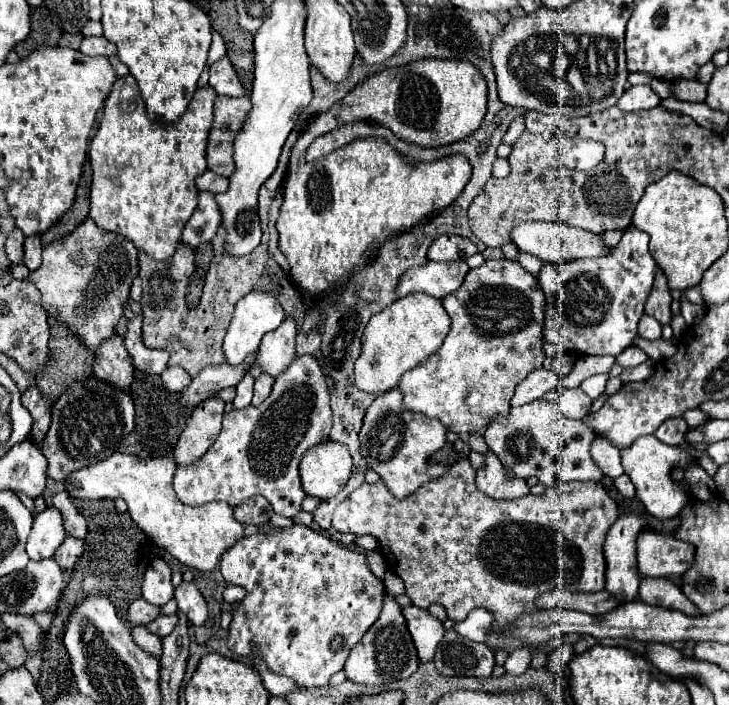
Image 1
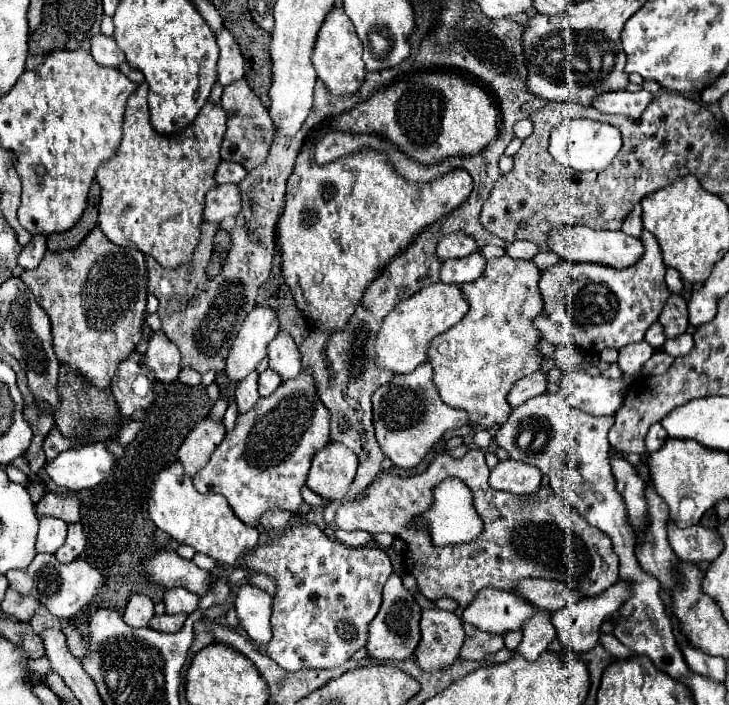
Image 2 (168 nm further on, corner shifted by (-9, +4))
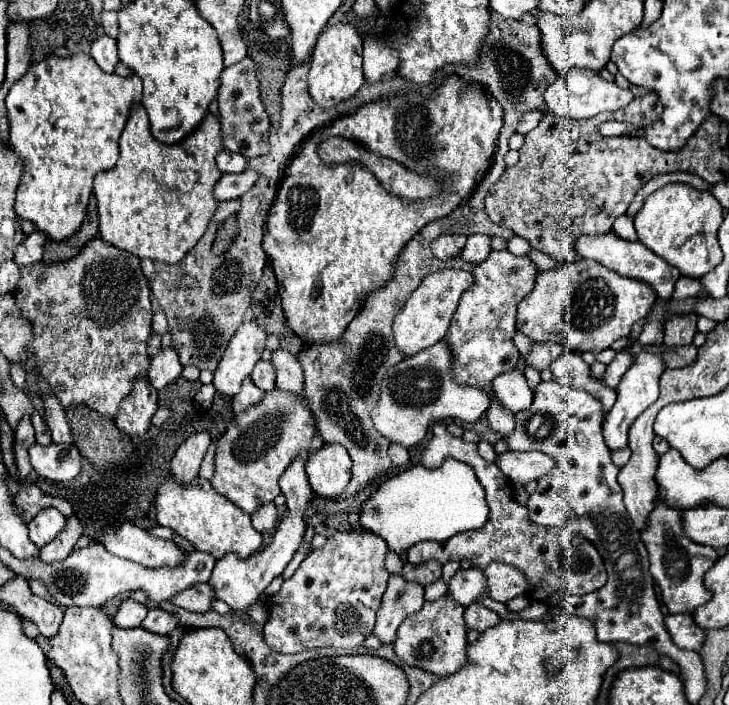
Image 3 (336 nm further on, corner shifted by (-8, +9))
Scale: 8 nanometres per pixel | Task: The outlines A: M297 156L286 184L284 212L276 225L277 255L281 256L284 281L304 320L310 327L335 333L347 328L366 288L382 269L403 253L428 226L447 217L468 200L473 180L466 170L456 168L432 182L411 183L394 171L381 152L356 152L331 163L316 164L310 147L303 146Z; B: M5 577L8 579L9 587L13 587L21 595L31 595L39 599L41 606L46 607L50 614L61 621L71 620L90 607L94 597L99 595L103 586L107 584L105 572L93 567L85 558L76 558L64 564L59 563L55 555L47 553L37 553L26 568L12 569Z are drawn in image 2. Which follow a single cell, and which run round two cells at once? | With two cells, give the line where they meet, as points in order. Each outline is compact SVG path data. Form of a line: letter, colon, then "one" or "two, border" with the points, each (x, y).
A: one
B: one

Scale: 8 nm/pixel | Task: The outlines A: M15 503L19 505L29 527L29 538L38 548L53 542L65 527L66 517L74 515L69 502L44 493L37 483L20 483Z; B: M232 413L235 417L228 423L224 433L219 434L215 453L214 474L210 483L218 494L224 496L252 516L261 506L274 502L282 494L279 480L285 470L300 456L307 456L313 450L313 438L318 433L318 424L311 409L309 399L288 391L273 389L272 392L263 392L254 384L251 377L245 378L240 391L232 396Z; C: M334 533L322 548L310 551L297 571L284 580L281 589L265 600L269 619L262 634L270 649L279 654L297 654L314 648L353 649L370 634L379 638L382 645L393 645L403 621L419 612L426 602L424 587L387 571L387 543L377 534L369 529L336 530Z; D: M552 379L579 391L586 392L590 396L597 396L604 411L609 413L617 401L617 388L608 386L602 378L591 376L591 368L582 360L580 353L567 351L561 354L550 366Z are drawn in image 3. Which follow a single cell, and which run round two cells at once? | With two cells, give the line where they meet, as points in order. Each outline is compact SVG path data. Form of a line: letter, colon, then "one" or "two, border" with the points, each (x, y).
A: two, border (65, 517), (56, 507), (49, 506), (41, 509), (28, 523)
B: two, border (266, 392), (258, 402), (249, 405), (235, 416)
C: two, border (390, 574), (380, 599), (380, 605), (375, 612), (372, 633)
D: one

